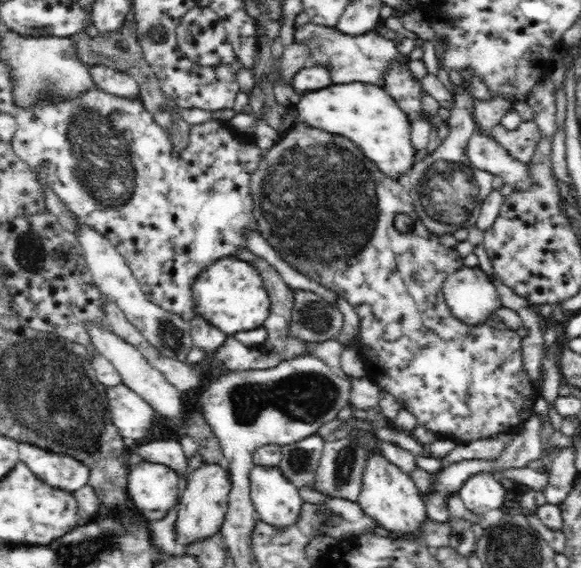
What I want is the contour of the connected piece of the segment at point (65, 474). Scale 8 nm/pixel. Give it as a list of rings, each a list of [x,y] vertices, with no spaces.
[[[19,443],[18,454],[19,459],[37,473],[37,477],[53,487],[77,491],[89,483],[89,466],[68,455],[57,455],[29,443]]]

